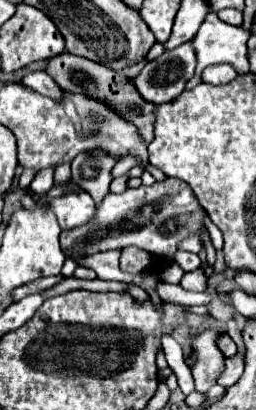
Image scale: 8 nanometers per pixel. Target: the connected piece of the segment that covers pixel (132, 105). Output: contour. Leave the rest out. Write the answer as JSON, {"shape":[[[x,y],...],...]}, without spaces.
{"shape":[[[61,53],[59,57],[53,57],[49,61],[47,73],[55,79],[55,83],[65,89],[67,93],[81,93],[85,97],[93,97],[97,101],[103,101],[109,109],[113,109],[119,117],[123,117],[125,121],[133,123],[139,129],[139,135],[143,141],[151,143],[153,141],[153,123],[155,123],[155,105],[151,105],[149,101],[143,101],[143,97],[139,95],[139,91],[135,89],[135,85],[131,83],[131,79],[125,79],[121,73],[99,65],[95,61],[89,61],[85,57],[79,55],[71,55],[71,53]]]}

